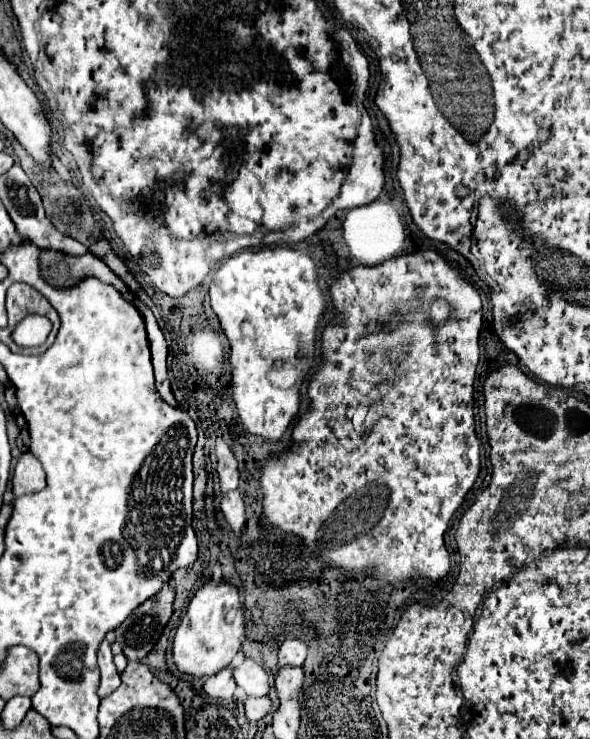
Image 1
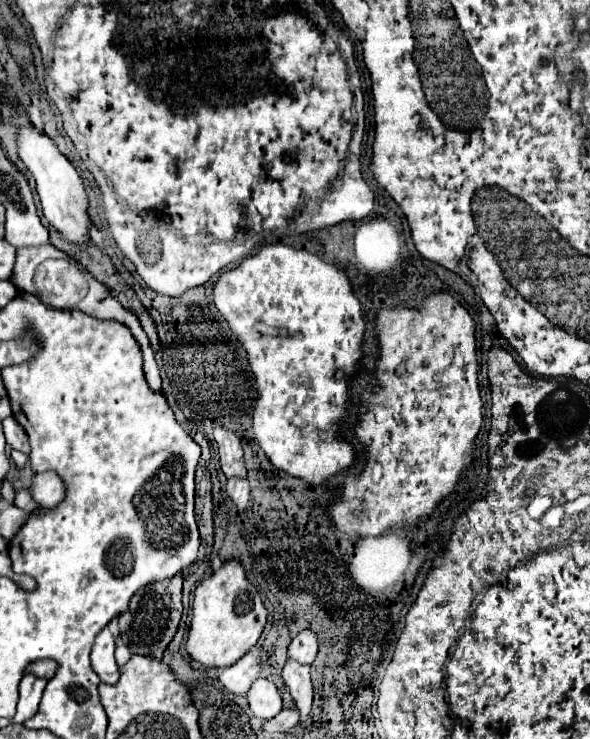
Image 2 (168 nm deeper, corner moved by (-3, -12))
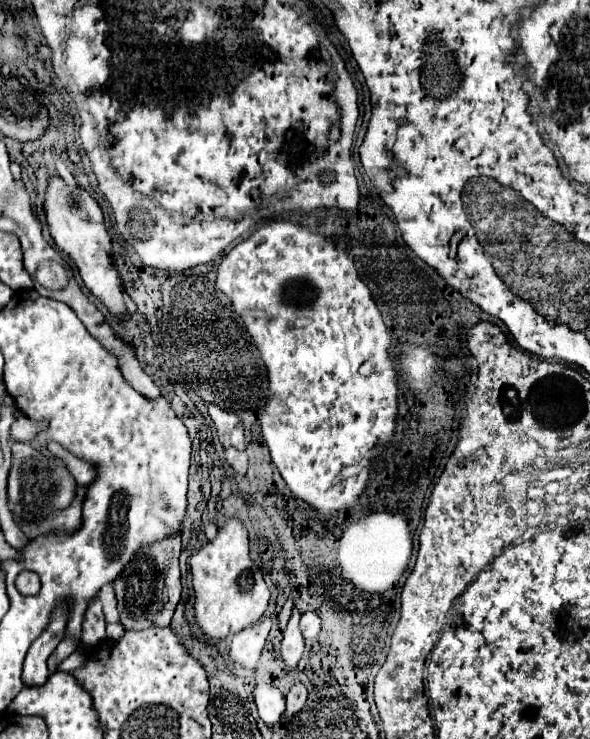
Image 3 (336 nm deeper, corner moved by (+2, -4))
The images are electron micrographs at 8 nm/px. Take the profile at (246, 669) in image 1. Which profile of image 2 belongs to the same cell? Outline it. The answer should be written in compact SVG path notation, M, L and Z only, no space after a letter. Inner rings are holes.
M258 678L246 696L252 714L260 720L270 720L282 710L282 698L278 694L278 688L266 678Z

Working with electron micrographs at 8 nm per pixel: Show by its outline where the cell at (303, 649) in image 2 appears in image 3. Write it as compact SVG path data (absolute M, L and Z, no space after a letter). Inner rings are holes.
M303 612L301 620L299 620L299 628L301 628L301 634L305 640L313 640L313 638L317 638L317 634L321 630L321 620L315 612Z

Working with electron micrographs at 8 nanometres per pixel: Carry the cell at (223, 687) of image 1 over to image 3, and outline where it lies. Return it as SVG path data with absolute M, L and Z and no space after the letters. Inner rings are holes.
M263 618L255 626L245 628L243 632L239 632L231 638L229 660L235 668L253 670L257 666L261 650L265 646L265 640L267 640L267 634L269 634L269 628L271 628L271 620Z

